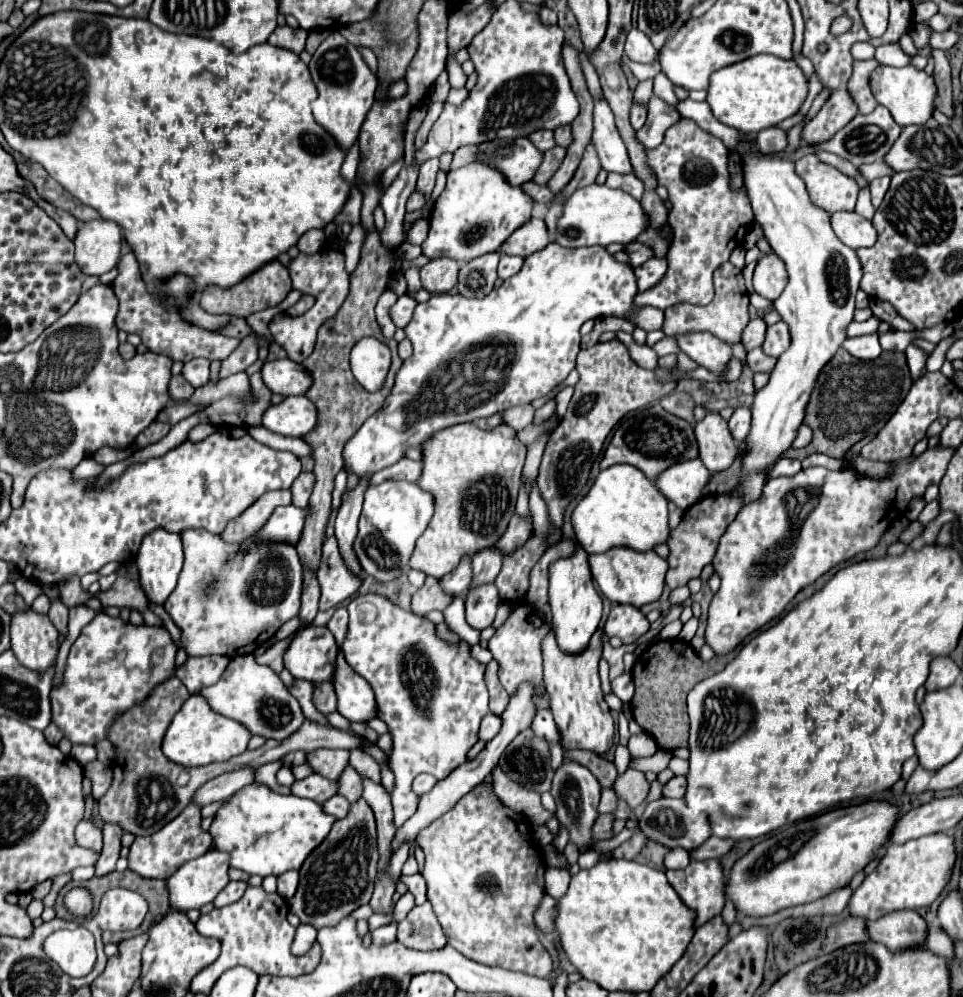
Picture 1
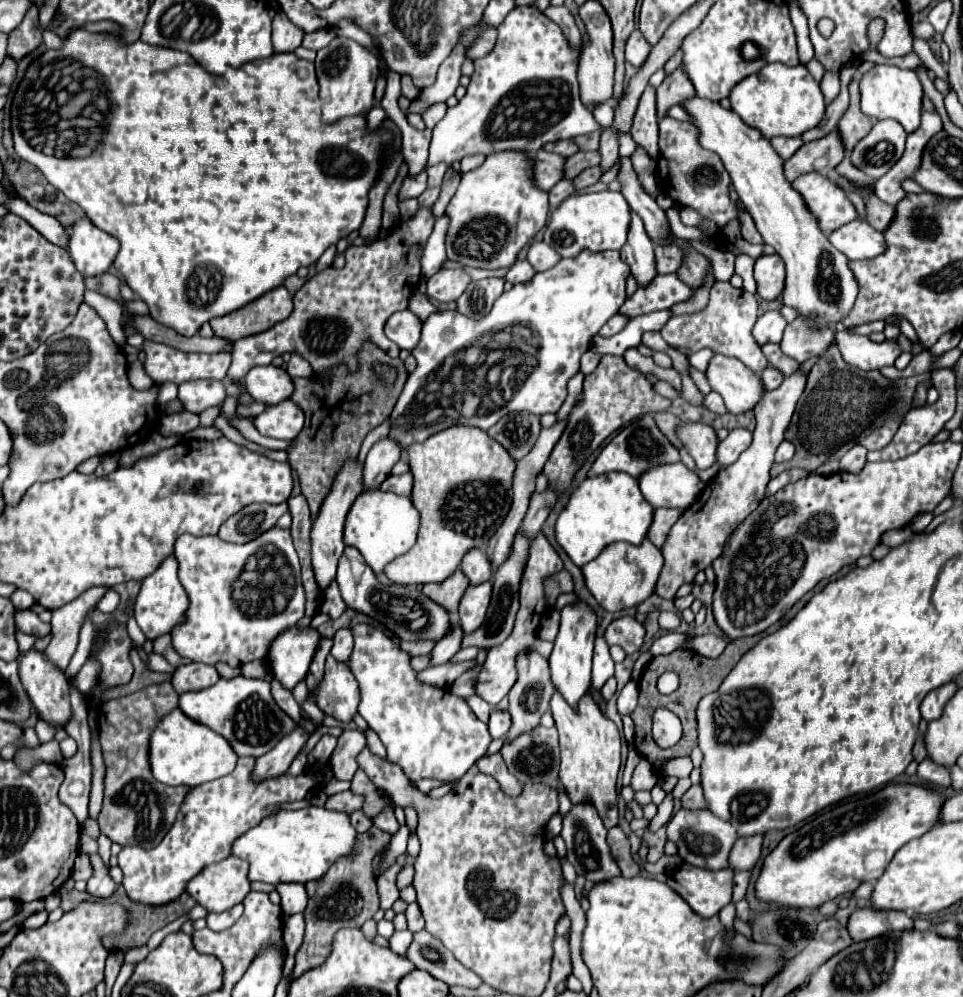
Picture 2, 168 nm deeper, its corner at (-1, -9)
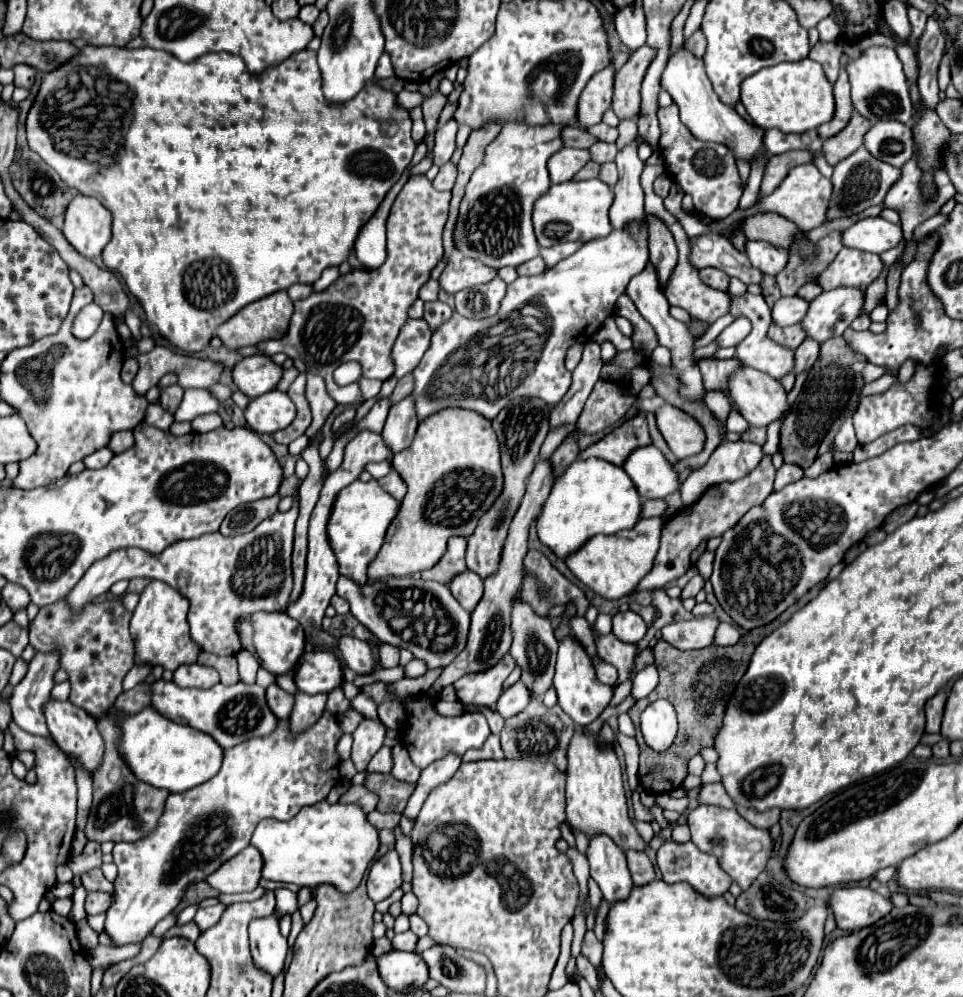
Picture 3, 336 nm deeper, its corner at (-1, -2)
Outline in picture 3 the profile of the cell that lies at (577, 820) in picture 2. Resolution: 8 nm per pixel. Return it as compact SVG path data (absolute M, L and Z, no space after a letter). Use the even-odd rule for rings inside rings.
M607 834L591 836L585 856L591 868L591 878L599 884L609 904L629 896L633 880L627 868L627 858Z

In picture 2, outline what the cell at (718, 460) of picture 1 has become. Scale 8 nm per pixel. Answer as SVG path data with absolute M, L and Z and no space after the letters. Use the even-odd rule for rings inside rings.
M681 423L675 429L681 445L697 463L697 469L707 469L715 463L715 449L717 449L717 435L705 423Z

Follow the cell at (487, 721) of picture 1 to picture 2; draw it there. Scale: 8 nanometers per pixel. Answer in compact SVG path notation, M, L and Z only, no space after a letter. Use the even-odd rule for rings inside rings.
M493 709L491 711L491 719L489 719L489 733L491 733L491 737L493 739L505 737L509 729L511 729L511 715L509 715L509 711Z

